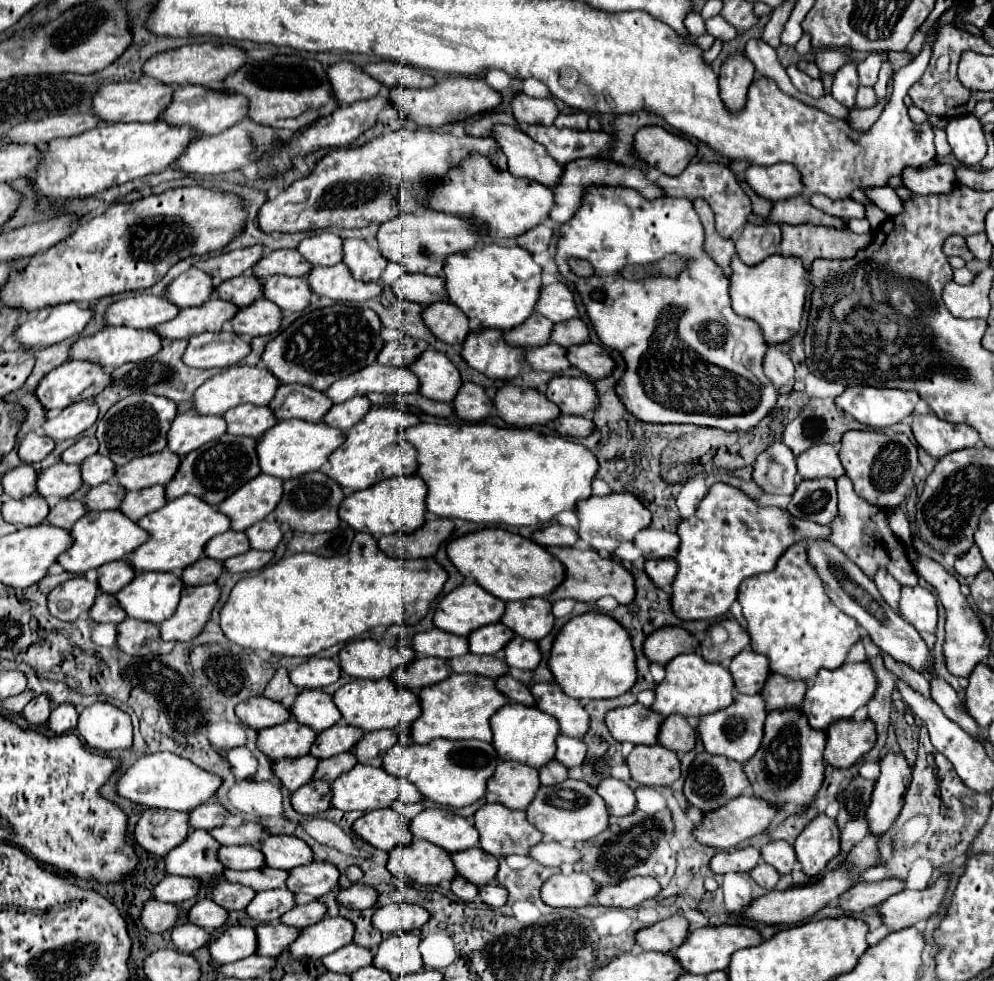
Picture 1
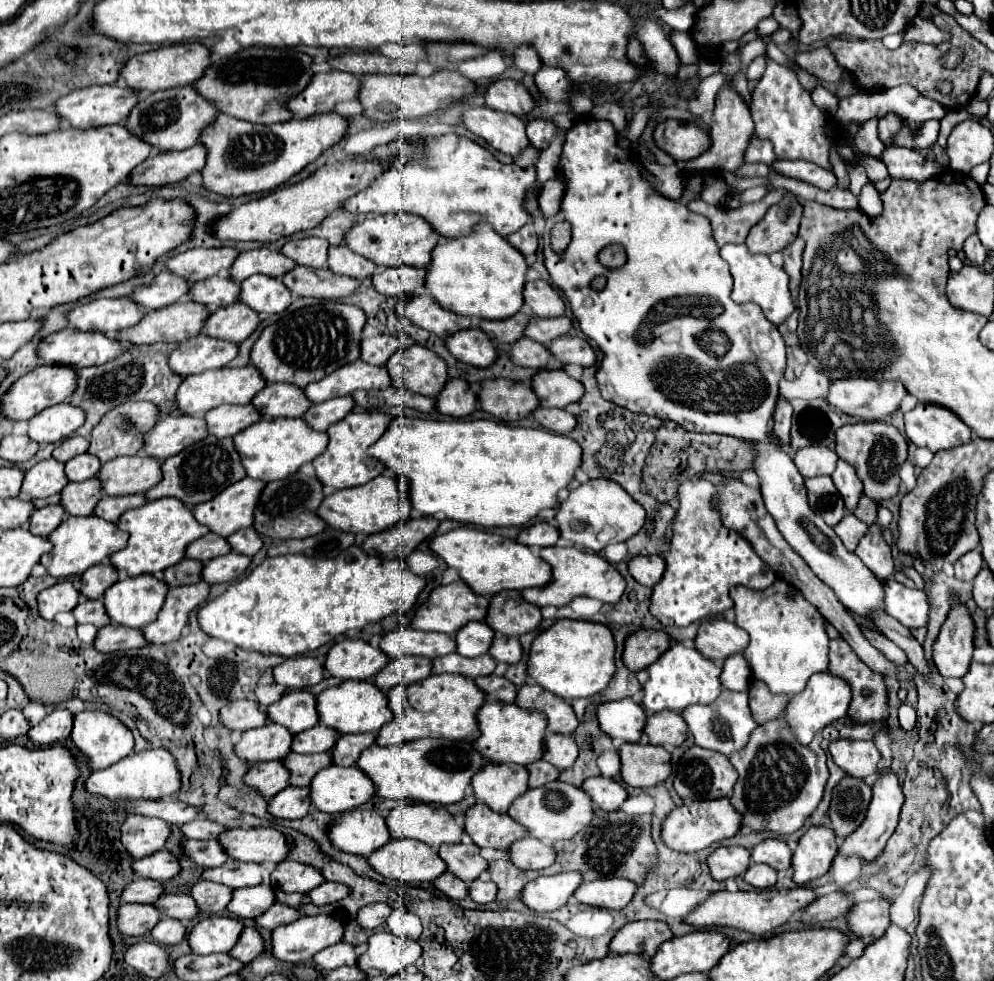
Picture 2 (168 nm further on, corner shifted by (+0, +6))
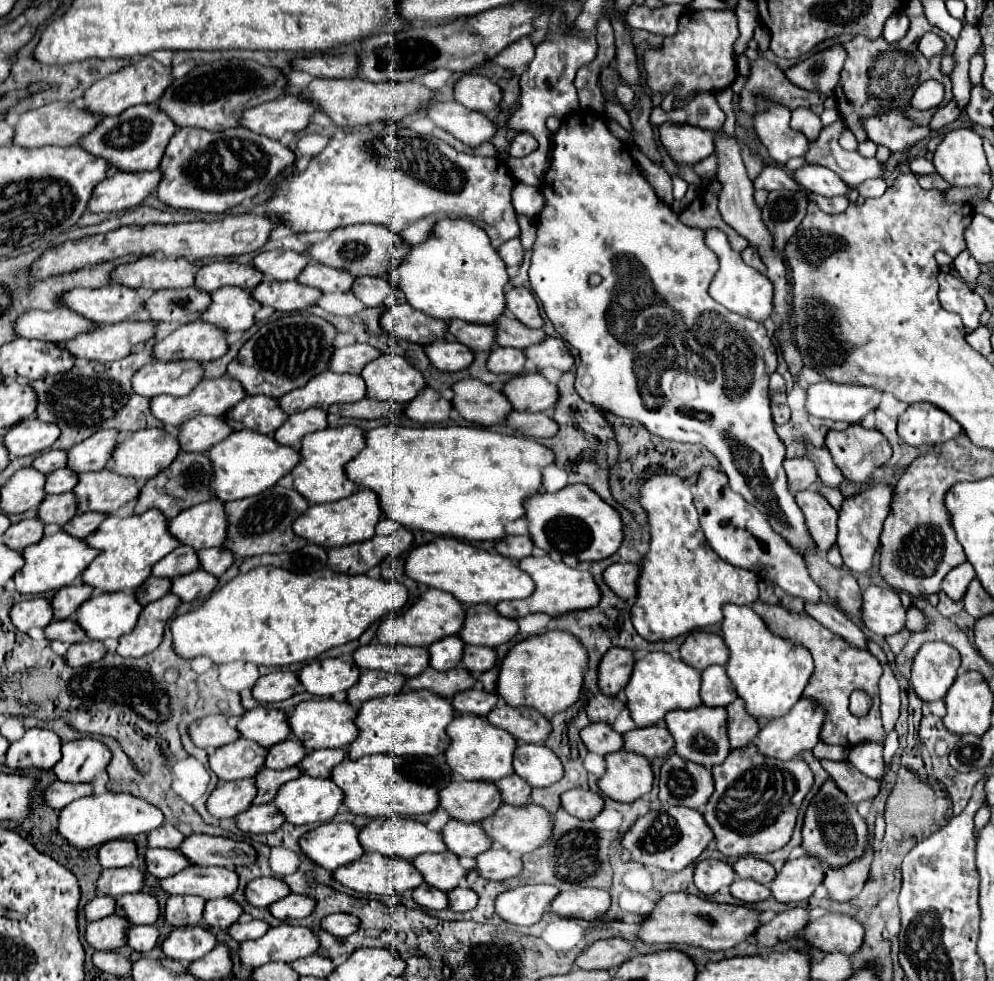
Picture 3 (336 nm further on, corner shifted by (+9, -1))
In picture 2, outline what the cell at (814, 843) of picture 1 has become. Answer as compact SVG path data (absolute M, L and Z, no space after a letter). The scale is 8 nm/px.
M824 825L810 827L800 837L798 847L792 855L794 883L806 885L808 881L826 875L836 853L838 853L838 845L836 845L834 831Z

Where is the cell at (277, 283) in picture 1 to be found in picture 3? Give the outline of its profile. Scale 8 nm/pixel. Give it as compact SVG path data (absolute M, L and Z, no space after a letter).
M225 286L211 294L211 304L201 314L201 320L217 326L225 334L245 332L253 326L253 316L261 308L251 292L235 286Z

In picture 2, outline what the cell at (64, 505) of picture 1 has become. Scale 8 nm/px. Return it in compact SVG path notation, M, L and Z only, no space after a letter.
M46 505L36 509L30 517L30 531L34 535L50 535L62 521L64 507L62 505Z

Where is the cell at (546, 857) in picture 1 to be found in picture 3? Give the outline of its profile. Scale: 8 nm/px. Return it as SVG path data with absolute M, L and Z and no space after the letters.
M489 848L487 852L475 856L475 870L485 880L501 882L507 878L513 878L521 872L521 858L515 854L509 854L503 848Z

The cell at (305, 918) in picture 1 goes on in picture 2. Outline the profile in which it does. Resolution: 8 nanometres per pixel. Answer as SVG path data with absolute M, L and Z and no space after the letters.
M274 903L264 915L260 915L260 917L256 919L256 925L258 925L260 929L276 929L276 927L288 925L288 923L300 919L300 917L302 917L302 913L300 913L298 909L288 907L288 905L284 905L284 903Z

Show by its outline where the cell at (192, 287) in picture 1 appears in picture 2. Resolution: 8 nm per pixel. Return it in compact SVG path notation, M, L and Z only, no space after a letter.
M162 271L154 277L150 285L136 289L132 301L136 301L146 311L154 311L178 303L180 297L184 297L184 291L188 291L188 287L190 283L184 283L184 279L176 279L172 271Z

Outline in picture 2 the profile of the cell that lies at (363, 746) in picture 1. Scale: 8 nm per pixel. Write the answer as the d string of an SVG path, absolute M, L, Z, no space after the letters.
M342 735L332 749L336 765L356 765L356 759L364 749L368 749L376 741L376 735Z

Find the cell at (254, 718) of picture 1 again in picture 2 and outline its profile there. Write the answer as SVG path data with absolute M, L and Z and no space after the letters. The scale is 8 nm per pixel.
M232 701L226 707L220 709L222 723L232 731L248 731L254 727L262 727L268 721L268 715L260 711L260 705L256 701Z

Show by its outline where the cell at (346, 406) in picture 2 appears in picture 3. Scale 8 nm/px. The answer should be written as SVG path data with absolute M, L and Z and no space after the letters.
M309 408L305 412L291 414L275 432L275 440L283 446L297 448L305 434L327 428L327 412L323 408Z

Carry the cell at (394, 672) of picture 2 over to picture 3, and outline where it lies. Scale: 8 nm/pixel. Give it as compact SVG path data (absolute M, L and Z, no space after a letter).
M367 670L367 672L361 672L357 684L347 690L345 700L351 706L359 706L361 702L401 692L403 686L405 686L405 678L401 674L387 674L387 672Z

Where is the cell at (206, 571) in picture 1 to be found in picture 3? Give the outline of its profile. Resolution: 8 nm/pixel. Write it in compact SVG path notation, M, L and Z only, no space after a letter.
M149 576L135 592L135 598L139 598L139 604L145 606L149 602L155 602L157 598L163 598L171 590L171 580L167 578L155 578Z

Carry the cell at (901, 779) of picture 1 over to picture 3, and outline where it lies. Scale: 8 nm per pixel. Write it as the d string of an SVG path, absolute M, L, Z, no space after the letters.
M869 844L865 856L859 862L853 862L845 868L839 868L839 870L827 868L823 884L827 888L829 900L833 900L833 902L851 902L861 892L863 884L867 882L871 860L873 860L873 846Z

